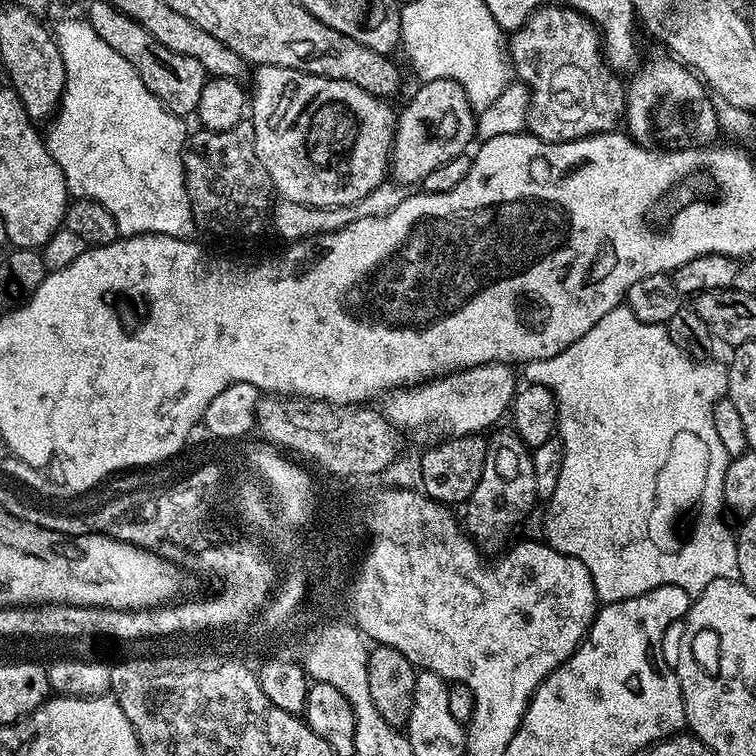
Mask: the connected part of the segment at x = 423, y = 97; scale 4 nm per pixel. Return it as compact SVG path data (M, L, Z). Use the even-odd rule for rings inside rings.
M426 80L419 85L421 88L408 100L404 109L399 109L396 117L396 137L392 143L392 158L390 161L391 179L400 184L419 185L430 174L430 170L438 170L446 162L465 155L469 150L468 143L476 136L477 113L472 107L470 98L462 86L453 80Z

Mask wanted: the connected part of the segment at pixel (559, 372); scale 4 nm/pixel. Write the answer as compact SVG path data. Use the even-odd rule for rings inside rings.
M621 306L610 310L606 318L598 321L589 332L582 334L582 338L578 338L578 342L574 342L566 350L550 358L529 360L523 365L522 376L524 372L523 379L527 383L546 386L556 396L556 432L563 448L557 486L546 504L548 513L544 516L543 539L554 550L570 558L578 558L578 562L582 562L582 566L590 570L596 599L601 605L617 604L626 598L638 598L655 588L681 588L690 594L698 594L706 586L710 586L714 578L734 580L740 575L736 538L733 529L730 530L724 525L722 482L726 478L726 466L730 458L726 450L722 450L722 441L718 438L718 430L714 430L712 417L716 404L725 399L728 374L723 363L712 363L697 362L691 356L684 355L678 350L678 346L674 346L665 325L642 322L627 306Z

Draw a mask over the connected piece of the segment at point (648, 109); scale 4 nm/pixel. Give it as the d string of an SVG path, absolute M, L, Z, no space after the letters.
M676 58L667 59L645 63L627 81L627 135L649 146L704 146L715 141L718 127L713 97L704 96L705 85L691 67Z

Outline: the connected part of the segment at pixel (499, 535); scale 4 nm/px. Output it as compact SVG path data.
M506 428L489 437L489 446L486 458L486 466L483 467L482 478L475 487L474 494L465 503L466 516L462 522L467 535L472 537L475 543L482 547L487 553L503 551L513 539L512 534L516 528L525 520L531 512L534 502L537 503L536 481L534 479L534 468L531 451L525 446L523 440L516 435L515 431Z

